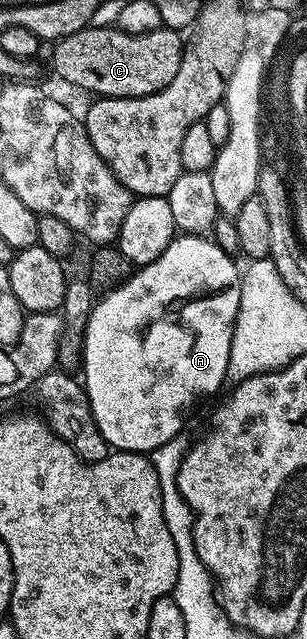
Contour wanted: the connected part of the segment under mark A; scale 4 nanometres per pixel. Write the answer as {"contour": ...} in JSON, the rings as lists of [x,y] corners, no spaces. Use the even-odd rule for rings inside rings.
{"contour":[[[178,235],[155,258],[155,262],[142,264],[124,282],[116,285],[112,290],[106,291],[101,301],[99,299],[92,305],[92,312],[84,321],[84,347],[83,347],[83,383],[85,393],[91,402],[91,414],[99,426],[99,434],[109,444],[110,449],[119,452],[139,452],[142,454],[152,454],[156,448],[162,448],[167,442],[178,439],[182,435],[181,423],[184,422],[184,412],[192,406],[196,400],[201,400],[204,396],[209,396],[212,392],[217,392],[221,388],[221,383],[226,383],[229,375],[229,359],[231,358],[231,338],[233,337],[233,327],[239,314],[239,302],[241,301],[241,278],[242,269],[237,269],[237,264],[216,244],[209,240],[208,235],[186,236]]]}

